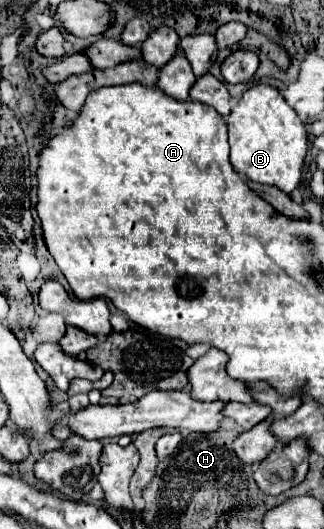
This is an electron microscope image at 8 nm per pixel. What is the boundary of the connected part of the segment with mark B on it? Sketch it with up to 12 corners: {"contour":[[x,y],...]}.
{"contour":[[254,84],[228,118],[246,180],[298,188],[308,132],[276,88]]}

